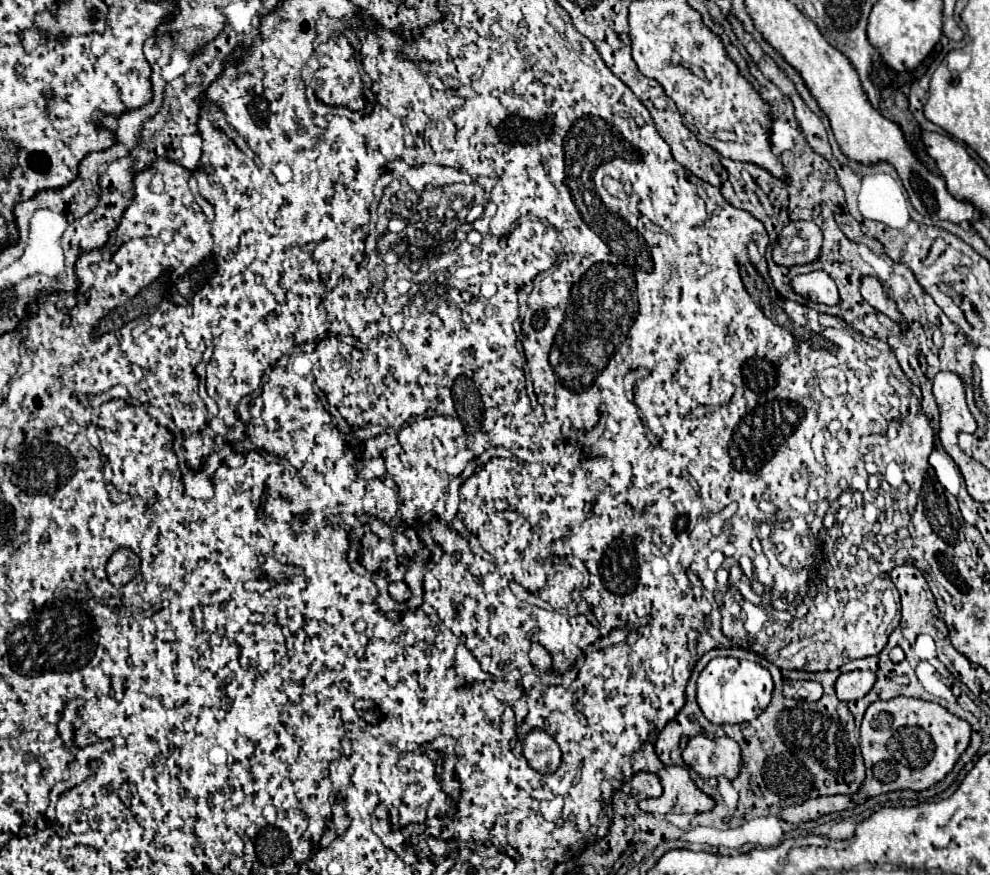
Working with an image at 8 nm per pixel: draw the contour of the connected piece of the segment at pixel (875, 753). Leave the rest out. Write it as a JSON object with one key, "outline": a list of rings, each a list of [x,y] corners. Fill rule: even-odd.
{"outline":[[[894,697],[888,701],[872,703],[866,709],[860,727],[860,749],[866,763],[866,771],[870,771],[870,777],[860,787],[860,803],[864,803],[870,795],[880,795],[886,791],[898,791],[898,789],[922,791],[932,787],[934,783],[942,781],[946,773],[952,771],[954,763],[966,751],[968,743],[970,743],[970,725],[934,701],[924,701],[914,697]]]}

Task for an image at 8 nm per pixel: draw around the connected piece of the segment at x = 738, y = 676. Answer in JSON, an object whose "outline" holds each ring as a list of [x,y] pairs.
{"outline":[[[734,657],[712,659],[698,677],[696,701],[710,723],[744,723],[756,719],[770,703],[772,697],[772,677],[770,673],[754,661],[738,661]]]}

